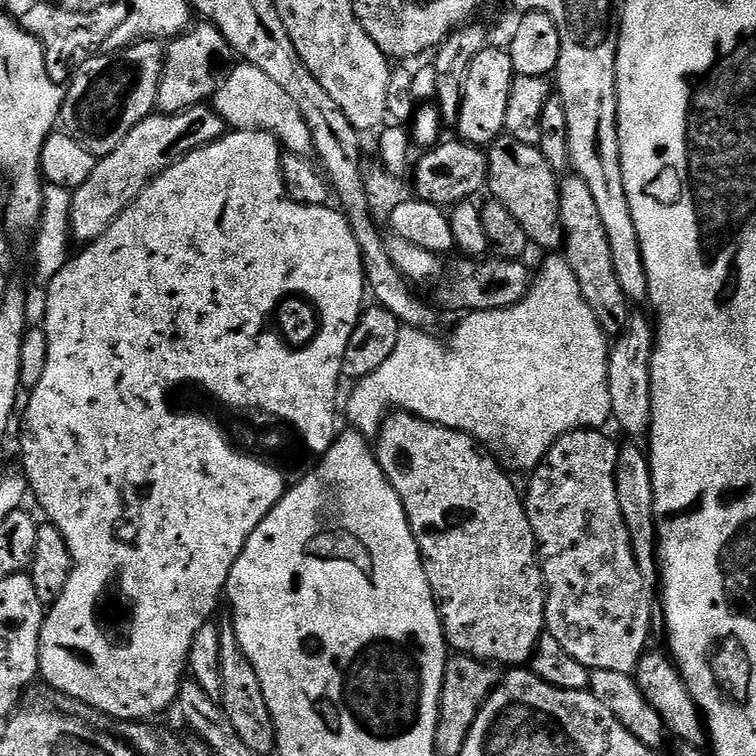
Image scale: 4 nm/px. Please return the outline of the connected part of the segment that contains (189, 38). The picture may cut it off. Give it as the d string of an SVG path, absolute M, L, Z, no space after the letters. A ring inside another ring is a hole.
M207 22L195 23L187 32L171 39L165 49L164 69L160 75L160 85L158 86L158 98L156 108L163 115L173 116L176 112L181 112L187 108L197 108L200 104L211 101L215 96L218 87L218 76L216 80L216 59L220 52L229 51L228 43L225 42L223 34L215 26Z

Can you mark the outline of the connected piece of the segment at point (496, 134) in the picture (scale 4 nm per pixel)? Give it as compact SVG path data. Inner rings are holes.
M486 46L470 62L470 70L464 79L464 93L460 99L460 117L454 128L458 130L459 139L466 144L490 146L502 135L505 135L506 108L510 106L512 83L516 80L516 71L510 54L503 47Z

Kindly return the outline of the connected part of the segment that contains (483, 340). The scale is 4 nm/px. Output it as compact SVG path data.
M548 254L543 257L544 265L540 273L535 273L531 281L528 293L520 301L509 308L487 308L484 312L468 312L465 320L457 326L449 338L448 344L438 337L432 336L431 331L419 328L401 327L398 334L398 343L394 346L394 354L374 370L374 374L363 376L361 380L355 381L352 393L348 396L348 420L355 431L361 432L366 438L379 437L380 427L389 412L399 410L401 412L412 412L421 416L423 420L429 420L435 424L441 424L447 428L453 428L473 436L479 440L485 449L491 450L505 465L513 464L516 468L528 468L535 470L544 460L544 456L567 432L576 432L579 428L595 428L597 430L605 427L604 423L611 421L612 410L610 404L610 386L608 385L608 355L610 349L609 337L602 330L594 310L582 298L582 286L578 286L578 278L574 276L574 270L568 265L567 259L560 254Z

